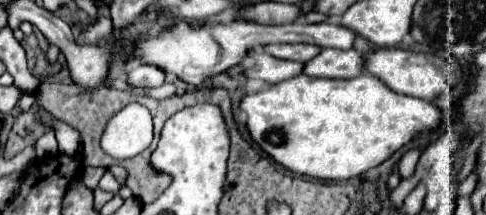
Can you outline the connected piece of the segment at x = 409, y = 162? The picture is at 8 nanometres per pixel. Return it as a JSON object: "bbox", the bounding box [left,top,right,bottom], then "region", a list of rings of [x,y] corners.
{"bbox":[398,146,420,178],"region":[[[414,146],[408,148],[408,150],[402,154],[402,158],[400,158],[400,162],[398,162],[398,170],[400,170],[400,176],[402,176],[402,178],[408,178],[408,176],[414,174],[414,168],[416,168],[418,158],[420,158],[420,150],[414,148]]]}

